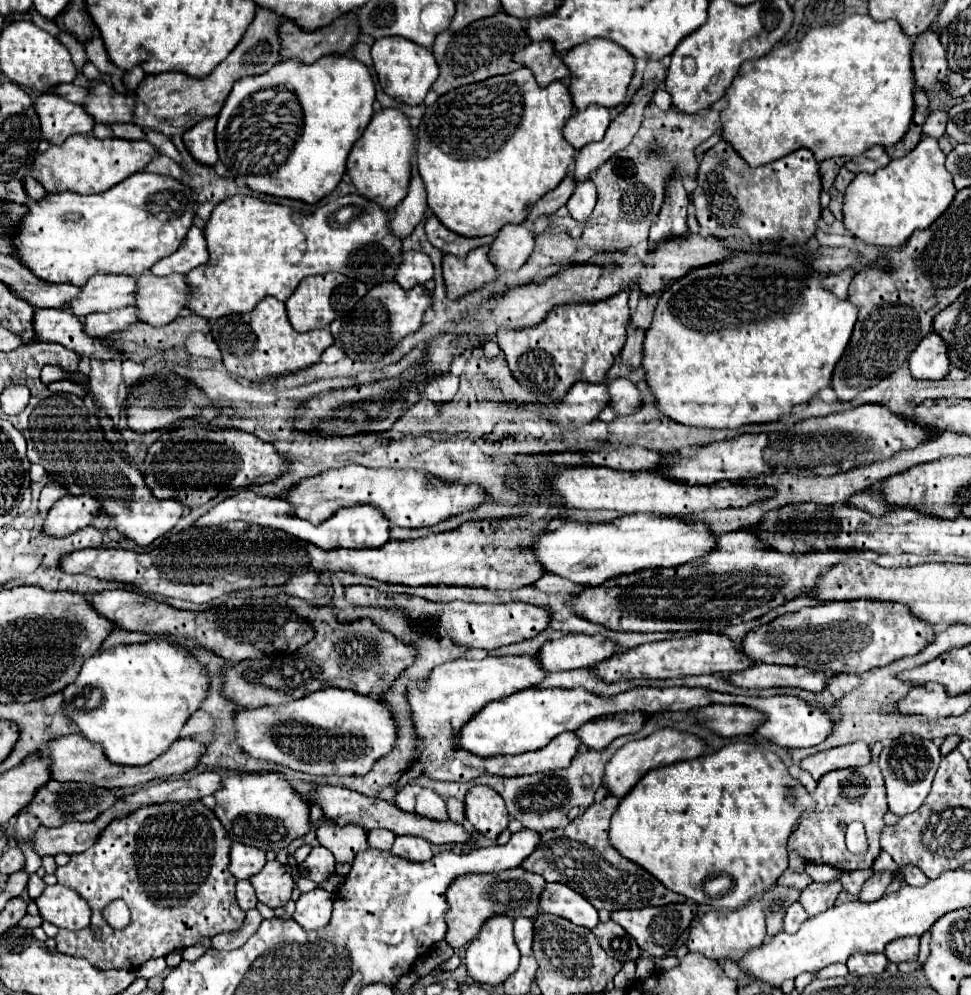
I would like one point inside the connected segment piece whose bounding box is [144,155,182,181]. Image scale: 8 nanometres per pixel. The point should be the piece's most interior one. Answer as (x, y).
(162, 165)

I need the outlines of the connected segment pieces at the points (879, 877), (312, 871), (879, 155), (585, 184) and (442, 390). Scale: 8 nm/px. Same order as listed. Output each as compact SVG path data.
M880 871L880 873L874 873L862 887L860 891L860 901L876 901L884 895L886 887L892 883L894 879L894 873L892 871Z
M318 845L310 851L306 861L302 865L298 865L298 873L306 879L312 879L314 883L322 883L324 879L328 879L334 873L334 865L336 865L334 855L326 847Z
M876 145L876 147L870 147L868 151L864 151L862 155L856 155L852 157L850 161L846 161L846 169L852 171L852 173L874 173L876 169L884 167L890 163L890 157L886 155L884 147Z
M592 179L580 181L576 185L576 191L572 193L572 197L566 203L566 207L570 211L570 217L576 219L576 221L588 219L594 205L596 205L596 185L594 185Z
M448 373L448 377L438 377L436 381L428 381L424 395L436 405L444 405L454 399L456 391L458 391L458 377Z

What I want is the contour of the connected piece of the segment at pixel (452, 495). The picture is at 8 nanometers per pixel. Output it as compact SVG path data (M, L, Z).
M350 465L344 469L324 471L320 473L320 477L302 481L300 485L296 485L296 489L290 489L284 497L292 503L300 519L312 523L320 523L332 517L336 509L370 503L382 509L382 513L394 525L412 529L412 527L436 525L448 517L478 509L488 499L488 493L480 485L466 485L462 481L450 483L420 469L368 469L358 465L358 477L356 477L356 467Z

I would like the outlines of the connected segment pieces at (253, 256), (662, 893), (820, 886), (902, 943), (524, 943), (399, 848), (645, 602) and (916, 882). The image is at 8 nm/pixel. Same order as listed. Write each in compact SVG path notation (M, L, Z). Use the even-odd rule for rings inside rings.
M234 195L230 199L224 199L220 205L216 205L204 227L204 239L210 259L186 275L186 283L190 287L186 307L194 315L204 319L218 319L232 313L248 313L266 295L288 301L288 297L294 293L304 277L324 275L330 271L358 279L370 287L384 281L394 281L396 265L400 265L402 257L402 241L390 233L388 221L388 213L380 205L360 195L338 197L336 201L330 201L308 215L294 213L284 205L264 203L256 197L246 195Z
M608 795L604 801L590 805L584 815L570 821L566 829L546 831L542 835L542 845L528 859L524 859L520 867L542 875L546 881L564 883L576 889L596 909L616 911L616 909L642 909L650 905L684 903L686 897L666 889L646 869L624 859L618 851L612 849L612 845L608 843L608 823L616 807L618 807L618 797Z
M834 879L828 883L812 883L802 891L800 903L806 909L806 913L810 913L810 917L814 917L814 915L830 909L840 891L842 891L840 879Z
M920 937L896 939L896 941L888 943L888 947L884 949L884 955L888 957L888 961L894 961L894 963L916 961L918 959L918 945L920 945Z
M530 917L514 919L514 937L522 955L532 955L532 937L534 937L534 921Z
M414 835L396 837L392 853L400 859L406 859L406 861L428 861L434 855L432 845L426 839L420 839Z
M750 531L720 533L718 547L714 551L686 565L670 569L644 569L628 577L608 579L600 587L584 587L582 593L574 597L572 609L576 613L582 613L582 617L586 617L588 621L600 623L614 631L710 631L712 621L714 625L722 625L724 629L728 625L758 619L774 607L812 591L818 583L818 577L842 561L844 551L820 551L794 557L776 553L774 549L766 549L766 545L756 537L756 533Z
M908 865L908 867L900 867L900 873L904 875L906 883L912 885L912 887L922 887L928 883L928 877L914 865Z

